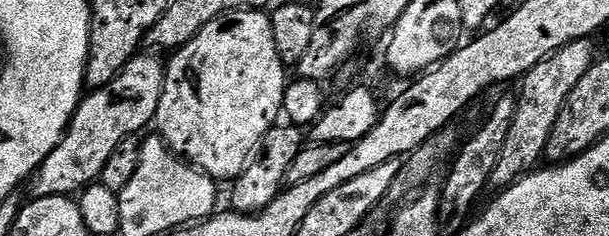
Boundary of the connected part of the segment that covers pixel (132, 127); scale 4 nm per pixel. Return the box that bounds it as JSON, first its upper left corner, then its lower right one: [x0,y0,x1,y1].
[31,56,166,198]

